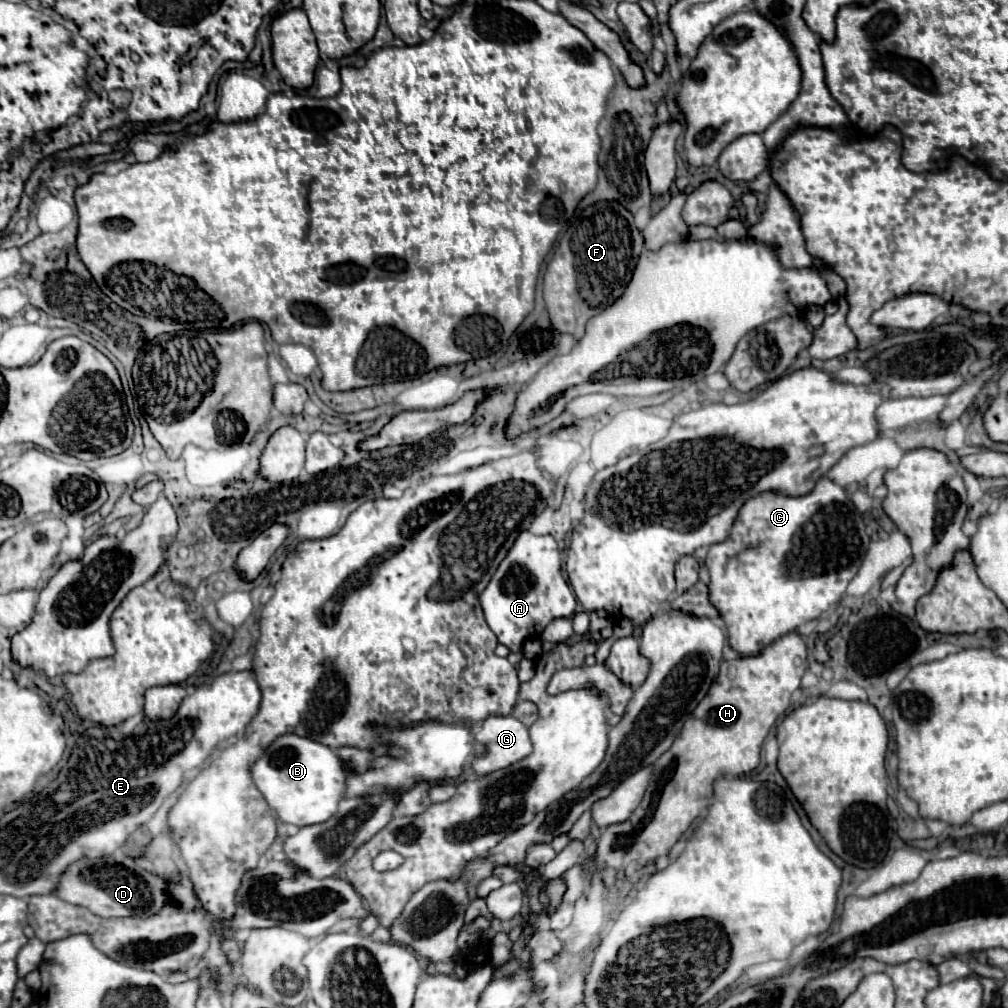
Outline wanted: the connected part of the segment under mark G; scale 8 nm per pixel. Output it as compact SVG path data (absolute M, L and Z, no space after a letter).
M489 715L475 733L475 741L485 745L485 751L473 757L477 775L509 767L531 753L529 729L513 715Z

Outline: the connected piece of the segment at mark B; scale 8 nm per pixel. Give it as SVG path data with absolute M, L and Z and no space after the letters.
M283 735L255 763L253 781L283 823L305 827L335 815L339 801L345 797L347 771L331 747L299 735Z

